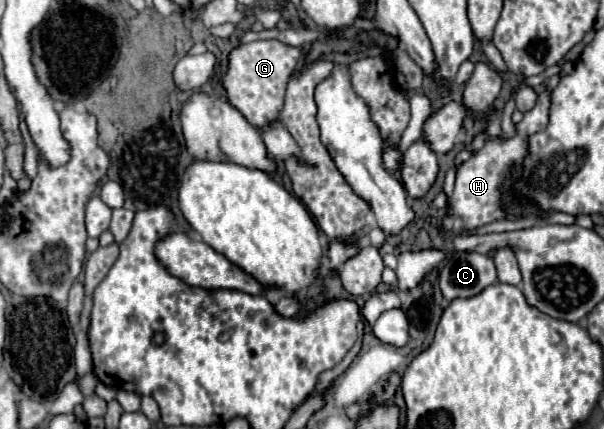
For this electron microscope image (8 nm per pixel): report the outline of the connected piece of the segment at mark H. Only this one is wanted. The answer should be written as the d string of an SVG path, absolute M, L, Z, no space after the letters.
M545 90L539 94L539 100L533 110L525 112L525 118L517 124L517 136L511 140L501 140L501 138L489 138L487 144L465 164L459 166L457 170L457 180L455 180L455 192L453 192L453 216L461 218L463 228L479 228L485 224L491 224L495 220L505 218L505 212L501 210L499 204L499 186L505 180L507 168L511 164L521 164L521 160L527 154L527 136L543 130L549 122L549 106L551 106L551 92Z

